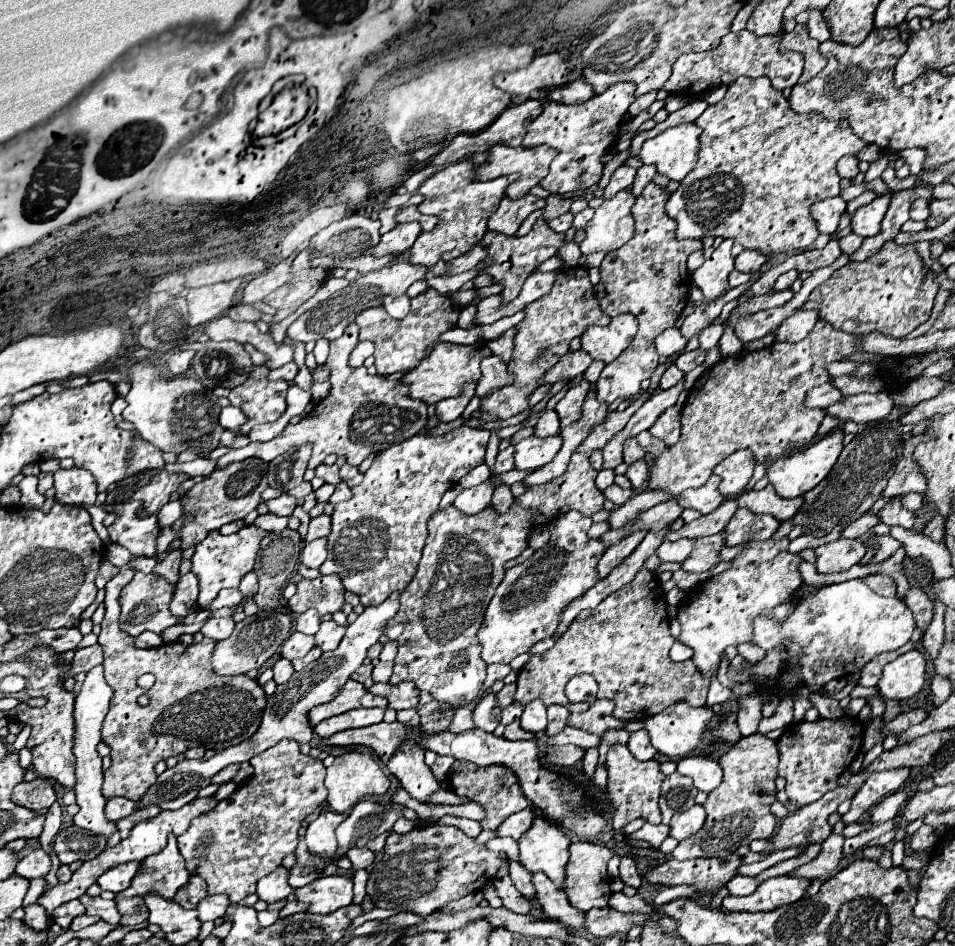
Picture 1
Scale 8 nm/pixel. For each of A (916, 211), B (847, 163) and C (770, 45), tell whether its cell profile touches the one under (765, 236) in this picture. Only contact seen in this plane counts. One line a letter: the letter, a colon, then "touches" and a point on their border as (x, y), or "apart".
A: apart
B: touches (837, 163)
C: touches (755, 77)

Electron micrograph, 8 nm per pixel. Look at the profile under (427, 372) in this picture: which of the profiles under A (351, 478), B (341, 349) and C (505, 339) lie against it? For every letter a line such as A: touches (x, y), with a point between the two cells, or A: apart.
A: apart
B: touches (412, 396)
C: touches (489, 348)

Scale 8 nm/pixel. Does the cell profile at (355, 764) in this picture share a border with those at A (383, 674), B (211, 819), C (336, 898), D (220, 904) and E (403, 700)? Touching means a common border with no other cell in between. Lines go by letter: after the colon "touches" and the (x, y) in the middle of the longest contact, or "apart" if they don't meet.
A: apart
B: touches (325, 786)
C: apart
D: apart
E: apart

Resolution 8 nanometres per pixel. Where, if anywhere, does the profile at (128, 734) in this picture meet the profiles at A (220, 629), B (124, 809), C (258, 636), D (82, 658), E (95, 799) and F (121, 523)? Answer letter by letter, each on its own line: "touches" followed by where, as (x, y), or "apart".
A: touches (211, 638)
B: touches (123, 797)
C: touches (215, 671)
D: touches (103, 654)
E: touches (109, 701)
F: touches (124, 547)

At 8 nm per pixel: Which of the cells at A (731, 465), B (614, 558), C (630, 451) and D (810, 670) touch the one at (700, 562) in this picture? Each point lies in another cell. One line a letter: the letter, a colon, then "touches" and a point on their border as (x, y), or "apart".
A: apart
B: apart
C: apart
D: apart

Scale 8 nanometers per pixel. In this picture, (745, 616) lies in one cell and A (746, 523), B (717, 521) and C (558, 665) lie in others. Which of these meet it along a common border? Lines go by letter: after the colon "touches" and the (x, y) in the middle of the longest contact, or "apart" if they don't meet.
A: touches (759, 540)
B: apart
C: touches (698, 670)

